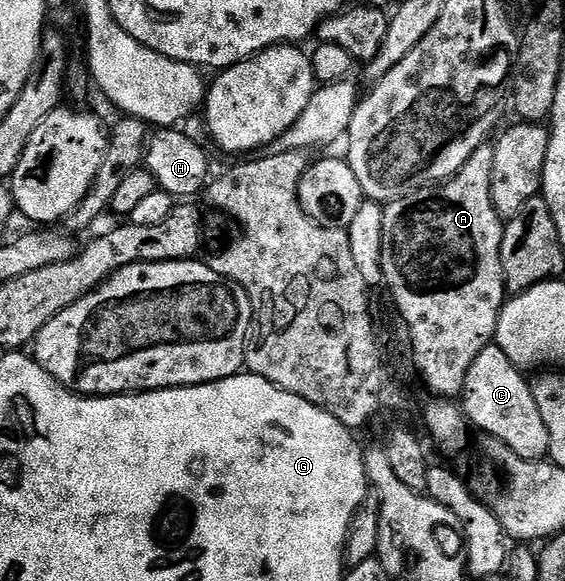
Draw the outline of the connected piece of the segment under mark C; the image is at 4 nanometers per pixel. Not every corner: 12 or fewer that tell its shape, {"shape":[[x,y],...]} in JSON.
{"shape":[[491,345],[467,369],[466,419],[523,461],[549,458],[547,425]]}

